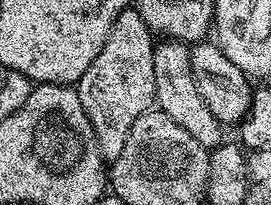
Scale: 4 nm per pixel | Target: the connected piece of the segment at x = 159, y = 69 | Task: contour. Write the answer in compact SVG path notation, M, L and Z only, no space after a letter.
M159 40L153 52L153 72L155 73L155 100L158 109L173 120L173 124L181 124L197 144L214 148L224 141L224 123L209 112L209 104L205 104L205 96L201 96L201 88L197 88L197 80L193 76L191 63L191 46L186 42Z

